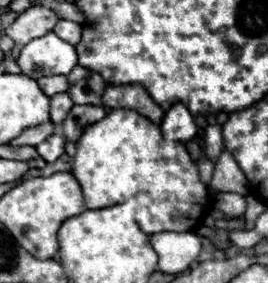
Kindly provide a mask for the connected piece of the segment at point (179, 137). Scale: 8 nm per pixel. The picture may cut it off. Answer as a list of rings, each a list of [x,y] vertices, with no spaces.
[[[176,103],[166,111],[166,115],[160,123],[160,129],[168,143],[188,143],[194,139],[194,135],[198,131],[194,117],[182,103]]]

